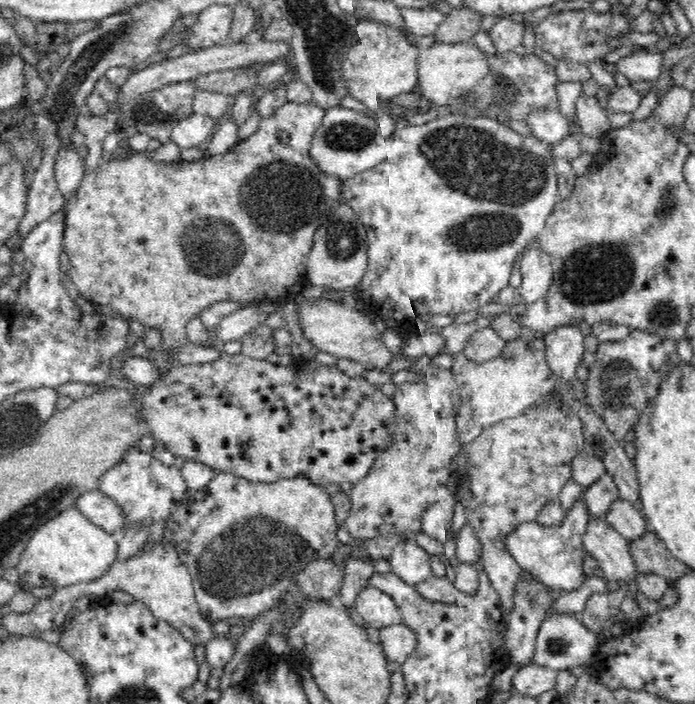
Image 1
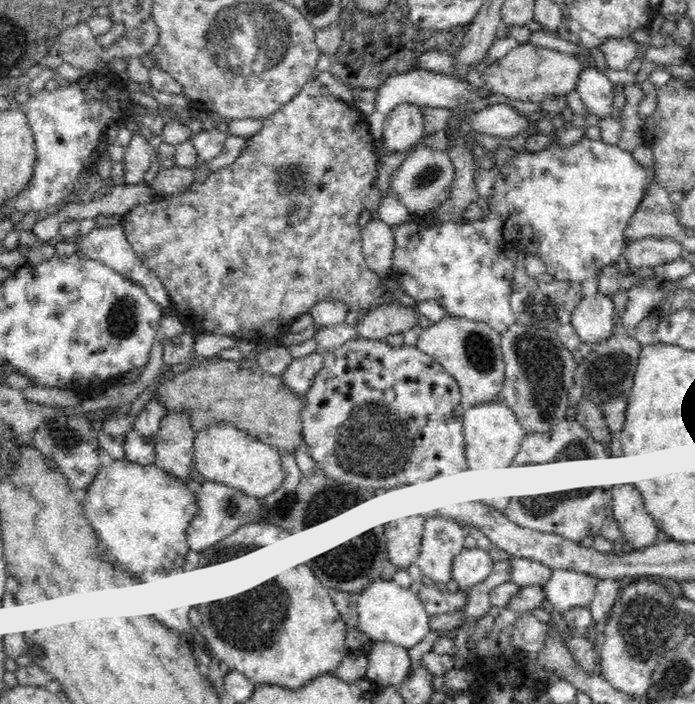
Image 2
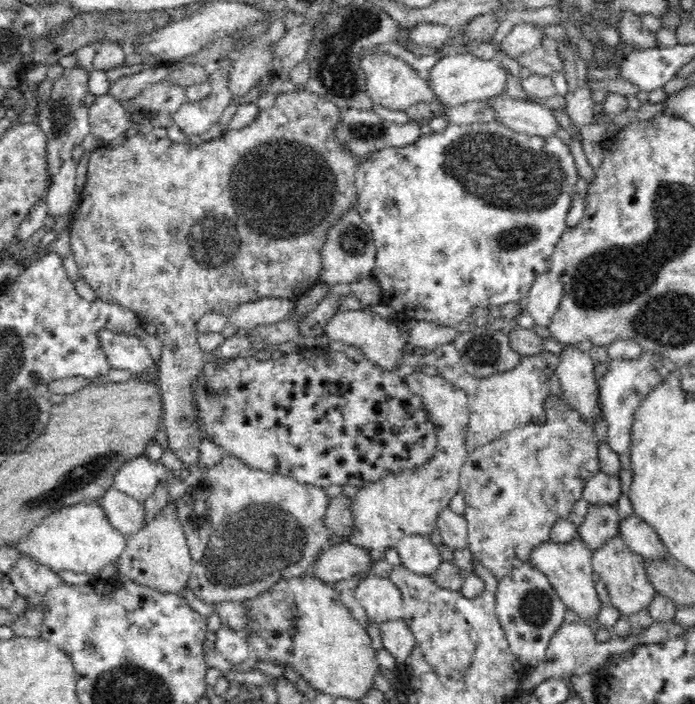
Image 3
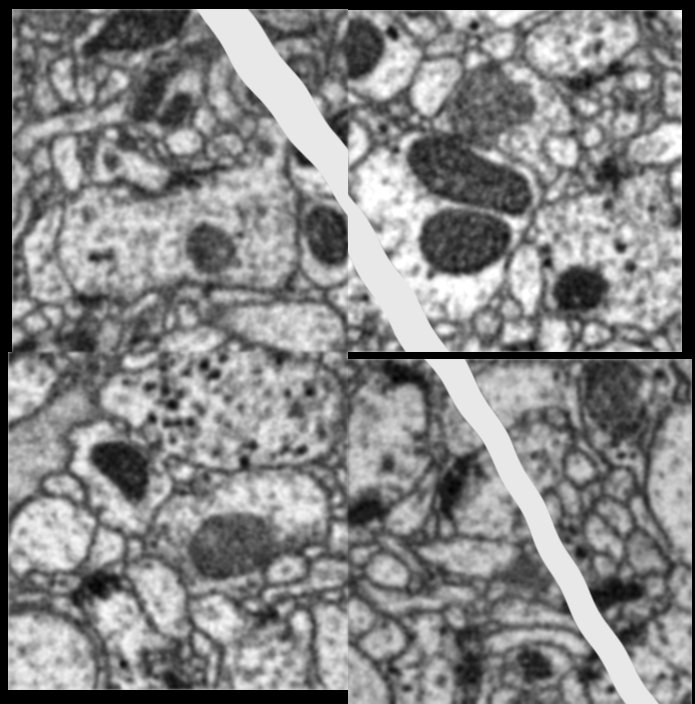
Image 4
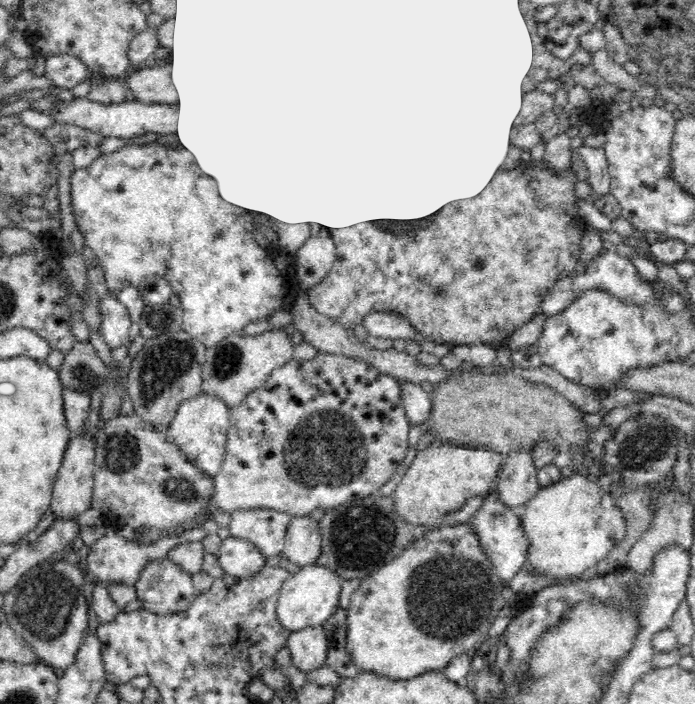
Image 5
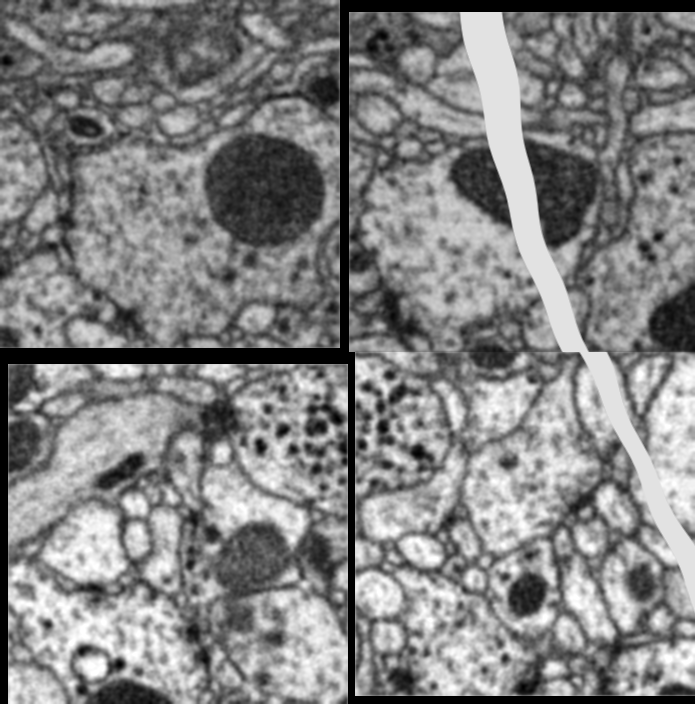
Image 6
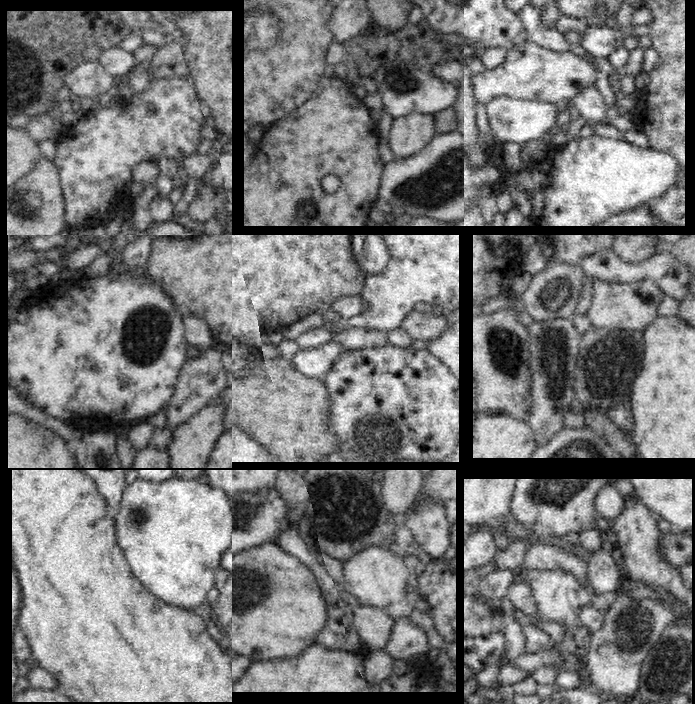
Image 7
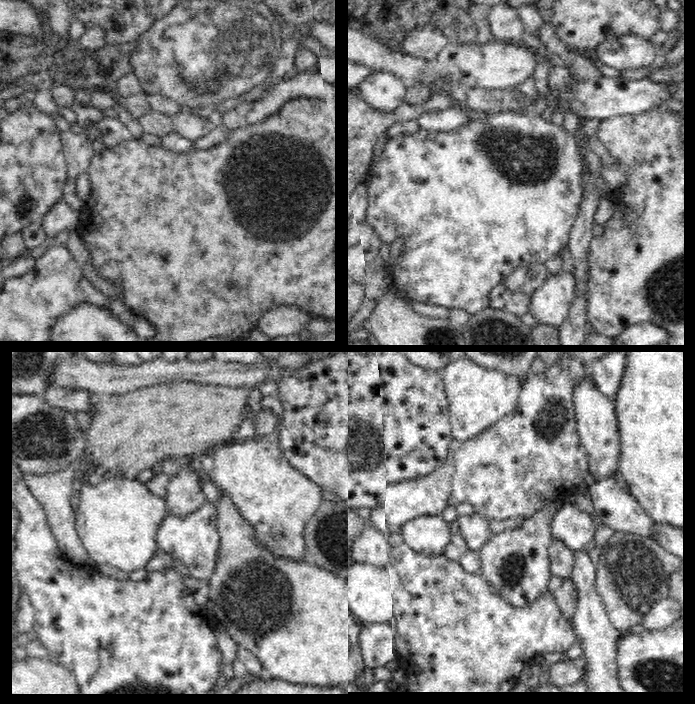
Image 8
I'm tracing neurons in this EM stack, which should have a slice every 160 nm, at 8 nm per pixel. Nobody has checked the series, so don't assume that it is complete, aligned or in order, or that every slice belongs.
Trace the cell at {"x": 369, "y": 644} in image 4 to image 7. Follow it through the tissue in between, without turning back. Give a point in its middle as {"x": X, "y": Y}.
{"x": 373, "y": 626}

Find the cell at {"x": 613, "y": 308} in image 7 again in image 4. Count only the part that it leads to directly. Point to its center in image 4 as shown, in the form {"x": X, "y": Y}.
{"x": 526, "y": 280}

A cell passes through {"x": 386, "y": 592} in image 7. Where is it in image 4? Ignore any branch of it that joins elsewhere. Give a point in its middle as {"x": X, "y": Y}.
{"x": 355, "y": 616}

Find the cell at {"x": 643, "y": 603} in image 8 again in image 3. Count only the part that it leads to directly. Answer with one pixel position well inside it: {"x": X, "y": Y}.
{"x": 623, "y": 572}

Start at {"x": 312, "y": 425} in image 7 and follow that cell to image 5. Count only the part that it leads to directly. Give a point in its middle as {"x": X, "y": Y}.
{"x": 504, "y": 413}

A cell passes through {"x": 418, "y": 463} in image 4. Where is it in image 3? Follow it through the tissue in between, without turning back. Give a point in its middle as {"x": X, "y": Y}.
{"x": 406, "y": 503}

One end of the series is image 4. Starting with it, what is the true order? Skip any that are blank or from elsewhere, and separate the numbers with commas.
4, 1, 3, 6, 8, 5, 2, 7

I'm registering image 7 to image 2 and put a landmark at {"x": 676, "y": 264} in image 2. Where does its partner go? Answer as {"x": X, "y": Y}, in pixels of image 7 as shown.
{"x": 682, "y": 245}

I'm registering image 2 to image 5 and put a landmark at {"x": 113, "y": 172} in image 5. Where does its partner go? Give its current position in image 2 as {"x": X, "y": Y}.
{"x": 579, "y": 160}

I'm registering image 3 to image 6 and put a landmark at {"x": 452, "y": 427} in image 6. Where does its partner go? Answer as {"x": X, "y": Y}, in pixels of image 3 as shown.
{"x": 455, "y": 432}

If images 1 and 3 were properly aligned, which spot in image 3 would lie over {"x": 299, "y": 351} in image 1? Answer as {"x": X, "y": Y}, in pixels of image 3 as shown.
{"x": 297, "y": 342}

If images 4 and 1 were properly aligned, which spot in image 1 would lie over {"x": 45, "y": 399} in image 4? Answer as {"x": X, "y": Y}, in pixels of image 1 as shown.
{"x": 57, "y": 411}

